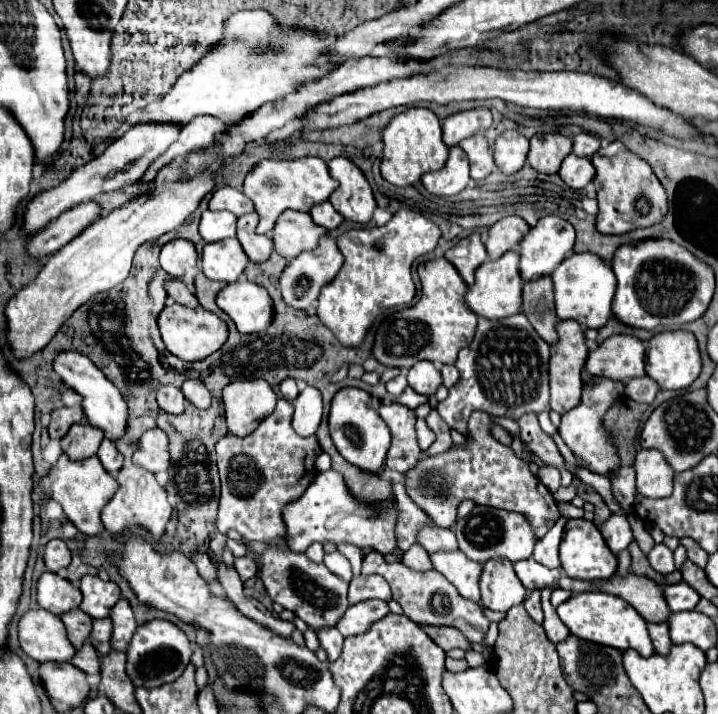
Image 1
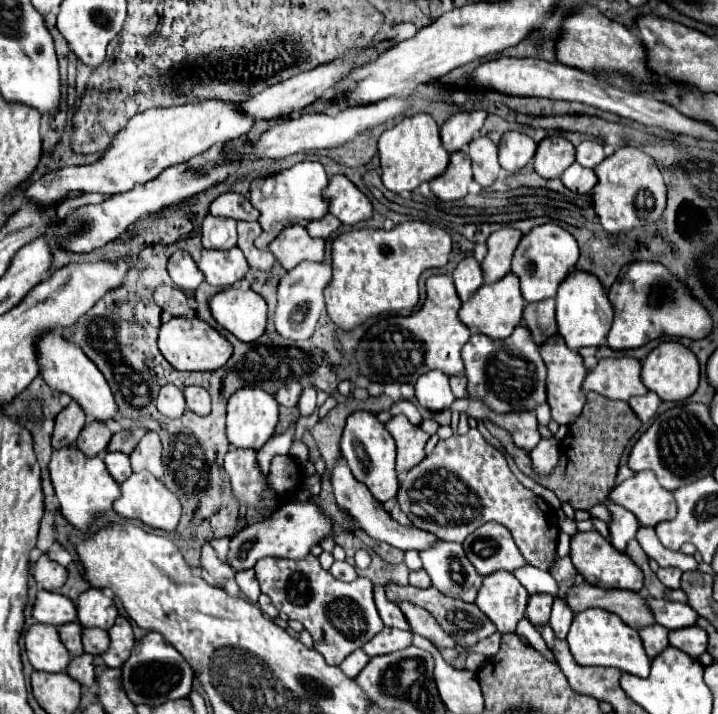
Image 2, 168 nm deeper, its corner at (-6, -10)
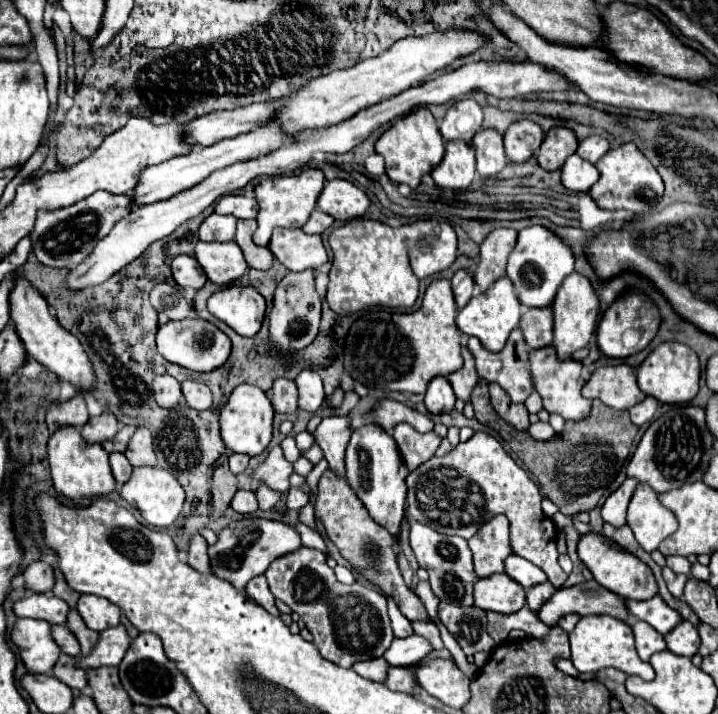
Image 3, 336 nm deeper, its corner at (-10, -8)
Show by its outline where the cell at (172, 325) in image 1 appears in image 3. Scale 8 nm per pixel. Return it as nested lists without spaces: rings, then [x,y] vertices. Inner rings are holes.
[[[183,318],[183,320],[169,320],[167,324],[159,326],[157,350],[167,362],[173,362],[177,366],[183,366],[195,372],[207,372],[225,364],[225,360],[231,354],[231,340],[227,334],[223,334],[215,324],[207,320]]]

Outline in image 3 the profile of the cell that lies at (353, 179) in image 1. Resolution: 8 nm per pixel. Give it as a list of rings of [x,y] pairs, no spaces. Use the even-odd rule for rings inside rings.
[[[347,180],[325,182],[317,198],[317,208],[325,214],[331,214],[335,220],[353,220],[361,218],[369,208],[369,198],[363,190]]]

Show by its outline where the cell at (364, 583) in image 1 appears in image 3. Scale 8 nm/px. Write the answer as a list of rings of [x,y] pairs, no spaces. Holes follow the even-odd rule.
[[[387,600],[389,604],[389,618],[391,618],[391,624],[393,624],[393,632],[395,632],[395,638],[407,638],[413,634],[413,628],[411,628],[411,622],[399,612],[399,608],[395,608],[395,602]]]

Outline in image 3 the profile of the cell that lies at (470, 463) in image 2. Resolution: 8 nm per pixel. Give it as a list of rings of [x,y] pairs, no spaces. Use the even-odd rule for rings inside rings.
[[[475,432],[473,438],[459,442],[447,456],[427,460],[407,476],[407,488],[407,512],[421,524],[447,536],[469,540],[483,522],[495,514],[505,514],[511,524],[513,554],[537,564],[555,588],[563,588],[567,574],[557,562],[557,532],[555,524],[541,510],[539,488],[491,434]]]

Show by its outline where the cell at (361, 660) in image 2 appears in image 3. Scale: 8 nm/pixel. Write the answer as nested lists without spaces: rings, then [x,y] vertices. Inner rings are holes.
[[[375,658],[375,660],[365,660],[365,662],[359,662],[353,666],[353,670],[367,678],[367,680],[373,680],[373,682],[383,682],[387,678],[387,672],[389,672],[389,664],[385,658]]]

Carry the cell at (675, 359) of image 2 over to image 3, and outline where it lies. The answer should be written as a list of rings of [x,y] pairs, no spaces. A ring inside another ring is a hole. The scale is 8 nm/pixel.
[[[663,342],[637,368],[637,384],[647,396],[657,398],[661,404],[681,404],[697,396],[699,374],[701,370],[695,350],[691,350],[681,342]]]

